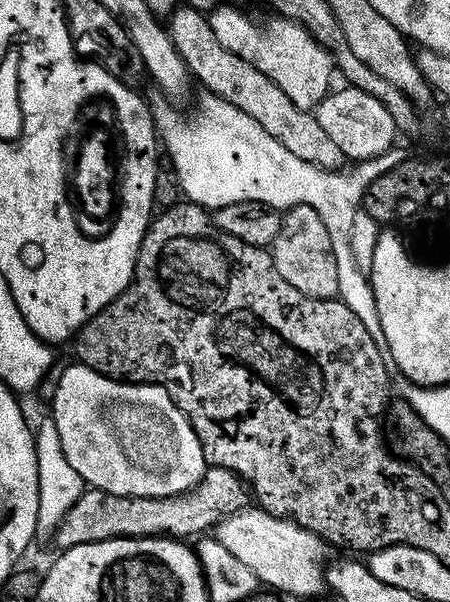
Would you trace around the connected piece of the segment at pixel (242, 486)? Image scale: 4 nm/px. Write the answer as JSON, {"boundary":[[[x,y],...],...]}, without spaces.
{"boundary":[[[209,466],[201,478],[184,494],[166,498],[151,496],[119,496],[115,492],[85,488],[74,503],[69,505],[65,517],[56,530],[58,551],[69,550],[79,544],[102,542],[112,538],[155,538],[168,536],[188,539],[188,534],[201,536],[208,528],[216,527],[219,516],[234,514],[248,507],[251,491],[244,478],[222,466]]]}

